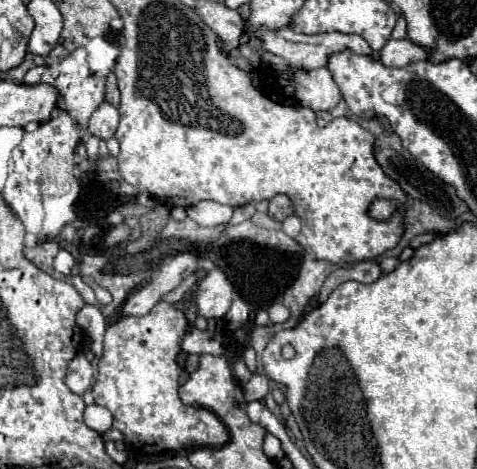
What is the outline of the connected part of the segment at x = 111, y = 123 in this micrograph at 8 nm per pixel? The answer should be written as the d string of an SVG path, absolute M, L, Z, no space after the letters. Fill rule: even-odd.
M102 103L94 115L90 117L90 123L88 123L88 131L100 139L110 139L118 127L118 121L120 121L120 113L114 105L110 103Z

